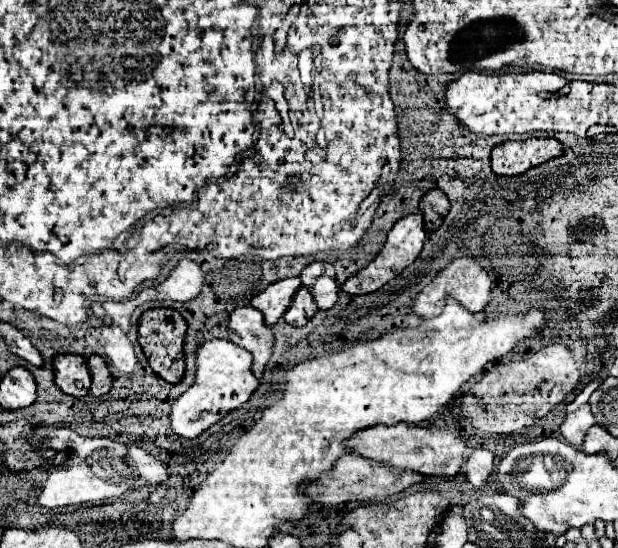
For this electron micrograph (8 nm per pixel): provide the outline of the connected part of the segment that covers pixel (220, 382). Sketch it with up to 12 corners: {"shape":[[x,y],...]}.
{"shape":[[228,339],[198,345],[194,383],[170,403],[194,439],[244,405],[260,379]]}

